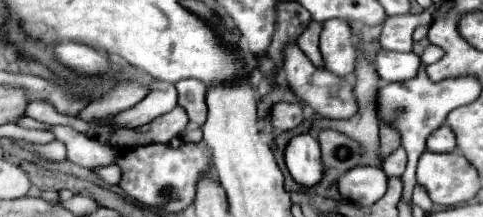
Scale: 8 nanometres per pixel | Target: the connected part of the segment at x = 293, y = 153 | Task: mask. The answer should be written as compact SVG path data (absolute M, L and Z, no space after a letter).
M310 133L290 139L284 149L284 161L294 181L304 187L314 187L322 179L324 167L320 161L320 147Z

